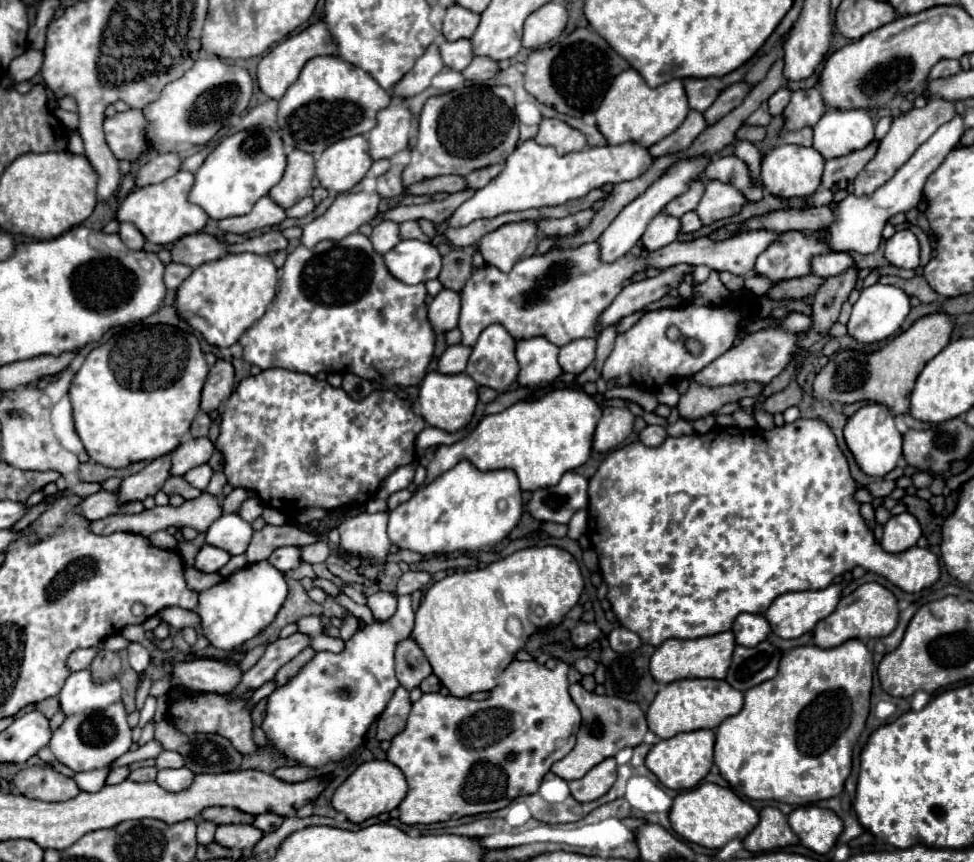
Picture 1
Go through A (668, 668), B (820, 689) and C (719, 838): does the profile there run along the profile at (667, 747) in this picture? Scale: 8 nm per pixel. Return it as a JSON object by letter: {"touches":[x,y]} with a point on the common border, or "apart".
{"A":"apart","B":{"touches":[714,747]},"C":{"touches":[689,788]}}

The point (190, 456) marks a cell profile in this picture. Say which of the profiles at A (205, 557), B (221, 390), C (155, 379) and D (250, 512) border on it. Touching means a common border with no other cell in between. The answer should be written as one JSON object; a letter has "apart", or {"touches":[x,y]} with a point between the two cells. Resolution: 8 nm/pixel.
{"A":"apart","B":"apart","C":{"touches":[178,445]},"D":"apart"}

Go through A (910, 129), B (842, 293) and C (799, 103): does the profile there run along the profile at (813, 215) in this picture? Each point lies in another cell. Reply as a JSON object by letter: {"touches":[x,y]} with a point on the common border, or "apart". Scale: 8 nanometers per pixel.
{"A":"apart","B":"apart","C":"apart"}

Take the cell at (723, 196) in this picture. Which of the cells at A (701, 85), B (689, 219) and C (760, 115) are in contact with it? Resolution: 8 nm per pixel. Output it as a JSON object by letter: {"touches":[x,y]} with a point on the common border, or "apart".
{"A":"apart","B":{"touches":[698,217]},"C":"apart"}

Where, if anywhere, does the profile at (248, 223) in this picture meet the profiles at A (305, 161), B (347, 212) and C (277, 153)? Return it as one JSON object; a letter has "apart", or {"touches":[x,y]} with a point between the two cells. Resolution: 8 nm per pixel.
{"A":{"touches":[276,203]},"B":"apart","C":{"touches":[247,212]}}

